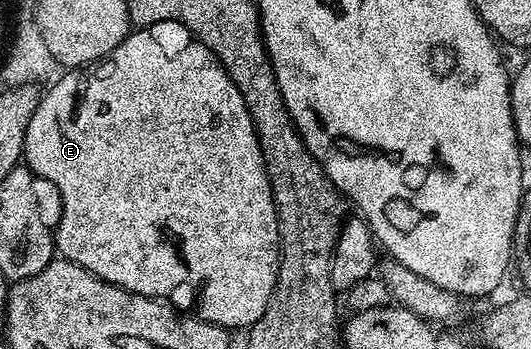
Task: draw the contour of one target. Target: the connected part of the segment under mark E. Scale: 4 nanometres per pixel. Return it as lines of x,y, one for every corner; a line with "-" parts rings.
162,20
158,24
133,29
114,52
92,62
89,66
77,66
61,73
56,82
43,91
34,116
30,116
30,128
26,128
23,161
37,179
49,182
60,197
60,223
55,223
56,254
68,262
97,274
103,282
109,282
141,294
147,298
167,299
167,294
185,286
196,293
194,313
210,324
223,326
229,332
251,328
266,312
266,304
274,292
274,284
280,267
280,233
278,216
272,195
272,185
266,176
262,148
250,112
242,100
242,92
230,80
226,68
180,22

